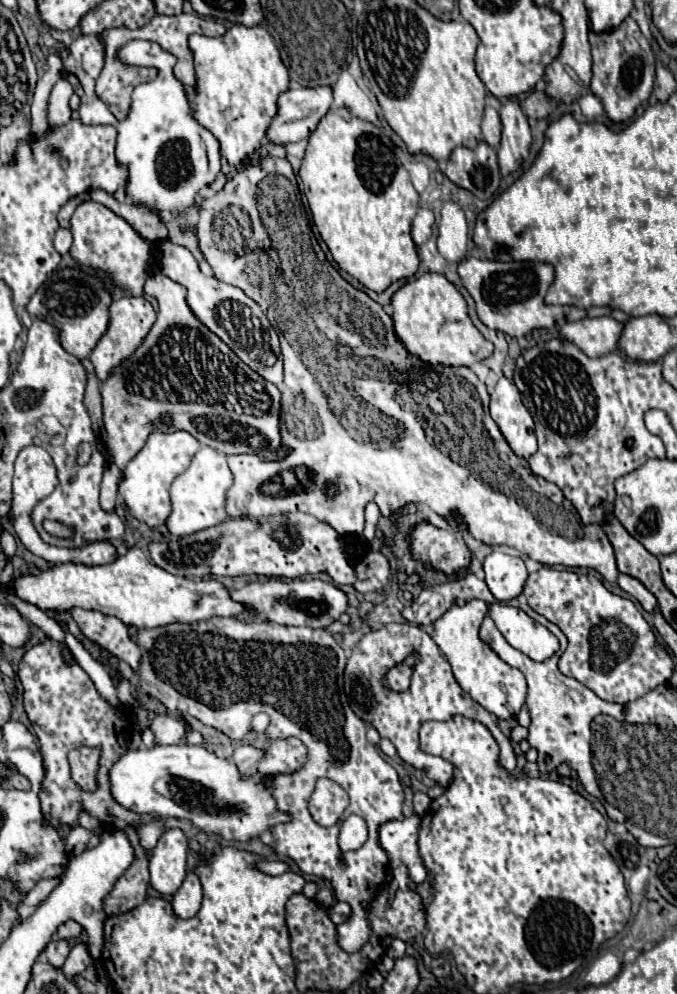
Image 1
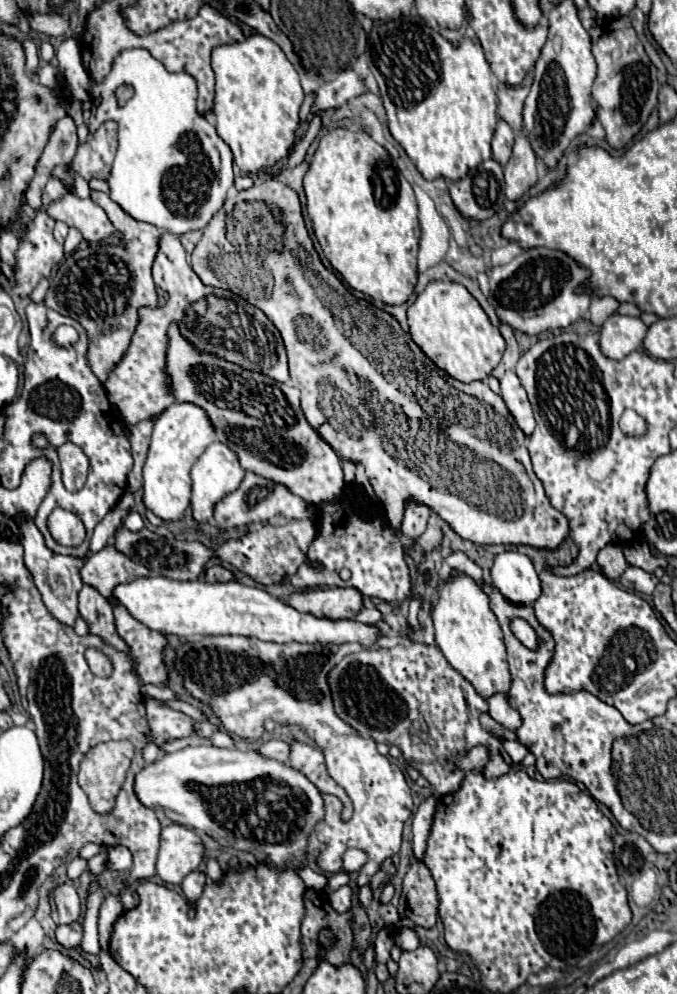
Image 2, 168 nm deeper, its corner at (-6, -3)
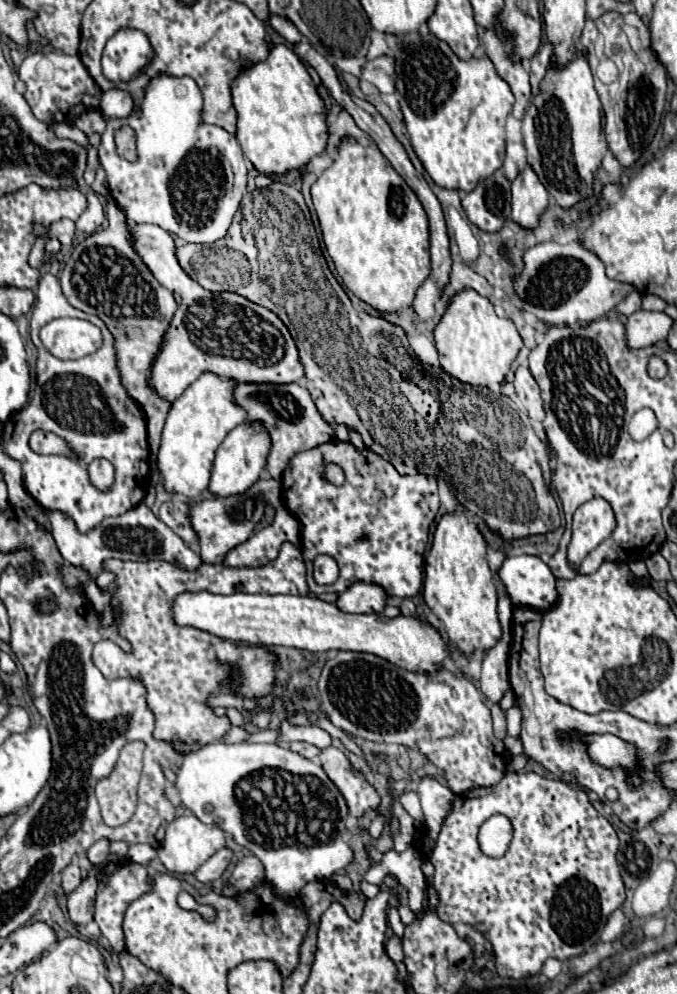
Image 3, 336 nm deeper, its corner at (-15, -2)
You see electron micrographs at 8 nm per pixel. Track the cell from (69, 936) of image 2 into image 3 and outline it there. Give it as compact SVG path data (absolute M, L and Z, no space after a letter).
M93 865L87 871L87 877L67 895L67 909L69 917L77 925L85 925L93 921L93 907L95 907L95 893L97 893L97 867Z

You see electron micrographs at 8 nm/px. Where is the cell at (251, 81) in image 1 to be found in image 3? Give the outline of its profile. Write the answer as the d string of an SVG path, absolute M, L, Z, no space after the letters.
M275 45L265 61L241 71L231 89L239 113L237 141L259 173L283 175L325 151L329 137L325 103L293 49Z

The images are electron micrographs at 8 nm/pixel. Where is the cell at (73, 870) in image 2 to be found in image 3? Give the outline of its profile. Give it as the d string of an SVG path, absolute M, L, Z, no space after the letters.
M99 839L95 845L91 845L91 849L87 851L87 857L93 865L101 865L109 855L109 841L107 839Z

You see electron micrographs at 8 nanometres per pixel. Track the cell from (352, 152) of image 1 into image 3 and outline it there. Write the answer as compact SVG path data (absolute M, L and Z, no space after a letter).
M345 139L339 147L339 157L315 181L315 185L311 187L311 195L321 223L327 253L333 259L333 265L345 287L377 311L395 313L407 309L413 303L417 289L431 275L429 223L417 195L391 167L391 163L379 153L377 145L371 143L363 147L357 141Z

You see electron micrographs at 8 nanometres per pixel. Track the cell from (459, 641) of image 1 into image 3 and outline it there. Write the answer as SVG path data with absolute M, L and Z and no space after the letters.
M457 505L453 513L445 513L439 519L433 533L433 547L425 559L423 599L443 621L449 641L467 657L475 651L485 651L483 645L495 645L501 637L501 623L497 619L497 591L485 553L485 537L477 525L467 519L467 509Z

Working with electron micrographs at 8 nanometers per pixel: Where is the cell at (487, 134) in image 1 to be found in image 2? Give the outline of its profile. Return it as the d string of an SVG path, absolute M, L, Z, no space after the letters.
M498 120L498 126L494 130L494 138L492 138L492 156L504 166L512 154L512 144L514 144L514 132L512 128L504 122Z

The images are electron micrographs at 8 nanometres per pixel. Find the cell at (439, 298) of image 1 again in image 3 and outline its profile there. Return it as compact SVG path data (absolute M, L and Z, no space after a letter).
M473 289L461 291L453 297L443 319L435 329L435 347L441 357L443 369L459 379L461 383L473 387L501 385L513 359L523 345L521 335L507 317L499 317L491 301Z

